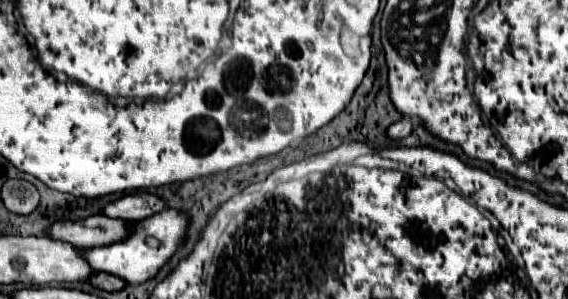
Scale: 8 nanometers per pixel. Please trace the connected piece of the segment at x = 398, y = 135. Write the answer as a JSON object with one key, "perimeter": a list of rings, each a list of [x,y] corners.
{"perimeter":[[[401,118],[399,122],[395,122],[395,124],[391,124],[389,128],[387,128],[387,136],[391,138],[391,140],[401,140],[401,138],[407,138],[409,134],[411,134],[411,120],[409,118]]]}

